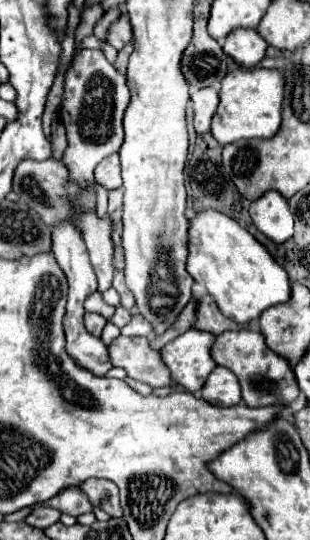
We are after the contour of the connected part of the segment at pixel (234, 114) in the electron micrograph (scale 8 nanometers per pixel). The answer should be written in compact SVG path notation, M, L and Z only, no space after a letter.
M252 67L252 69L230 71L222 79L220 105L212 117L210 133L220 145L226 145L238 139L250 139L250 137L268 139L280 127L282 99L284 99L284 83L282 83L282 75L276 69Z

